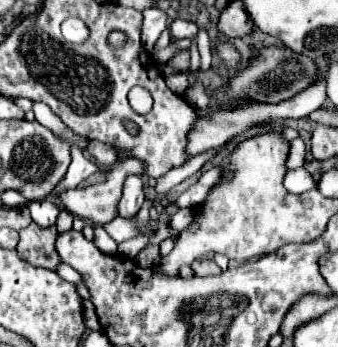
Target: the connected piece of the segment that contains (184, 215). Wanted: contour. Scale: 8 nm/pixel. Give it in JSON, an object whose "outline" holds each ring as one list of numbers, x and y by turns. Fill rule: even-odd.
{"outline":[[179,210,177,214,173,214,173,228,177,230,185,230,191,224,191,214,195,214,193,210]]}

